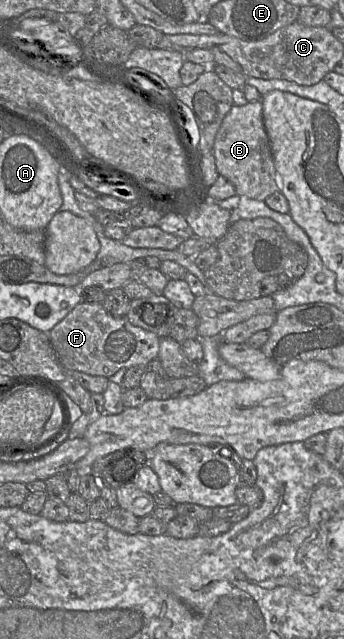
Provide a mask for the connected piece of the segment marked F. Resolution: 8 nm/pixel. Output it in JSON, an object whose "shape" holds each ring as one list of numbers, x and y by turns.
{"shape":[[80,302,48,332,57,359,66,372,79,371,109,378,122,368,146,366,158,357,161,338,132,325,126,317,113,317,102,303]]}

